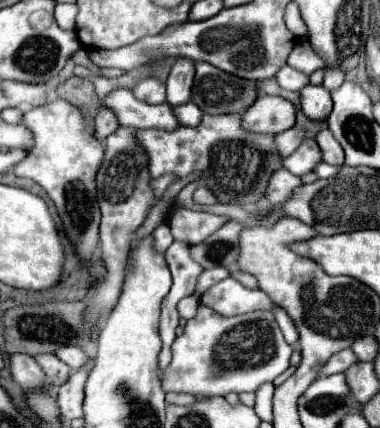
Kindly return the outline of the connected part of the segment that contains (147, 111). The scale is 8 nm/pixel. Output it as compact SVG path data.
M120 88L120 90L112 90L108 96L102 98L102 106L110 108L120 126L134 126L138 130L144 128L164 128L164 130L172 130L178 126L170 104L146 104L142 100L138 100L132 90Z

